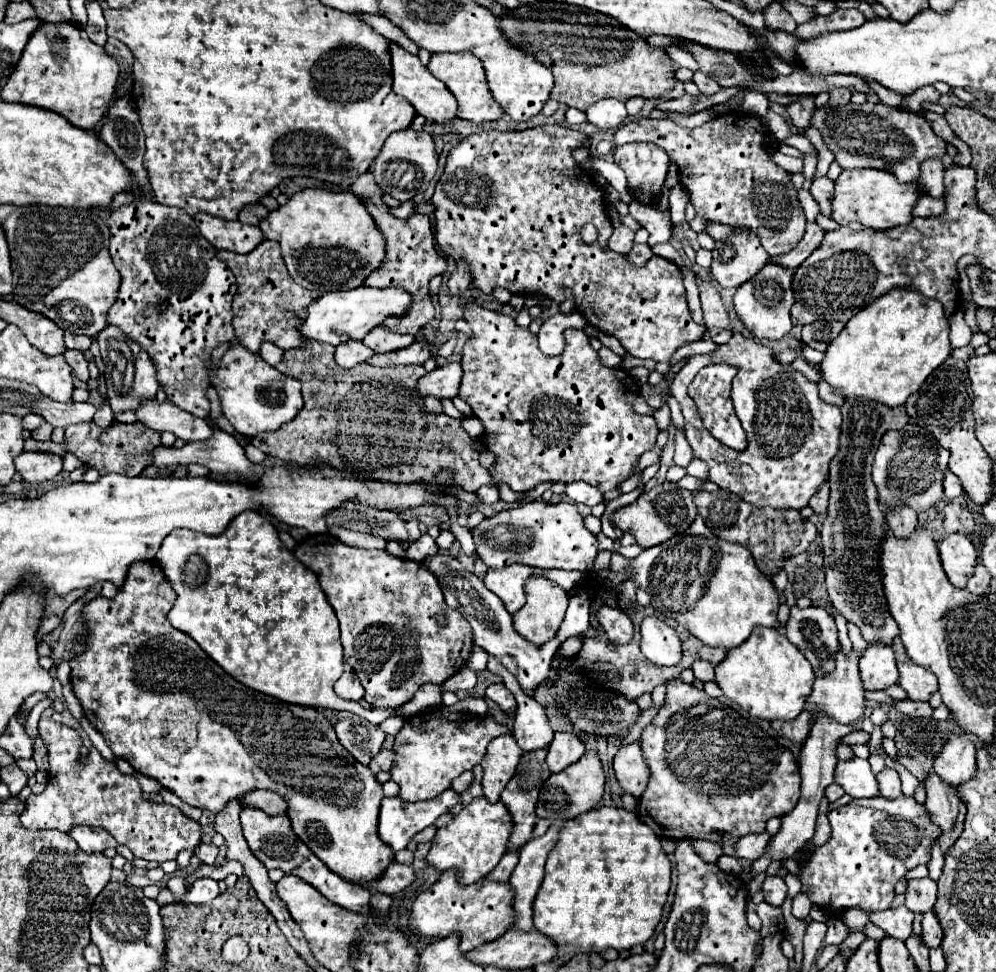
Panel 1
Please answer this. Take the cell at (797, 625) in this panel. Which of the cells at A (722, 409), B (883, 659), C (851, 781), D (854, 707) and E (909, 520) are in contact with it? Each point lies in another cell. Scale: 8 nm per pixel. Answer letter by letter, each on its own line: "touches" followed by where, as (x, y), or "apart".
A: apart
B: apart
C: apart
D: touches (834, 665)
E: apart

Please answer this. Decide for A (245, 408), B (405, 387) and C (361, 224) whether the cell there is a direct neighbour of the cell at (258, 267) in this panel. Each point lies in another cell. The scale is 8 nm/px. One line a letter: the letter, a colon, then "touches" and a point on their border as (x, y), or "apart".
A: touches (247, 348)
B: touches (297, 348)
C: touches (287, 269)

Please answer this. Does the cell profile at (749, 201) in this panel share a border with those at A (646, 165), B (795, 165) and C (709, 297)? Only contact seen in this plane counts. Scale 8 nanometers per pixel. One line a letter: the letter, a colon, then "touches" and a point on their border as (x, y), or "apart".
A: touches (647, 142)
B: touches (778, 165)
C: apart

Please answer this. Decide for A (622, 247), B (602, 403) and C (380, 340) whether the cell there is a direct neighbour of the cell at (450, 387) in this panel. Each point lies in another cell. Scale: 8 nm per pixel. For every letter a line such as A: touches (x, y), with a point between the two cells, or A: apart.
A: apart
B: touches (461, 379)
C: apart

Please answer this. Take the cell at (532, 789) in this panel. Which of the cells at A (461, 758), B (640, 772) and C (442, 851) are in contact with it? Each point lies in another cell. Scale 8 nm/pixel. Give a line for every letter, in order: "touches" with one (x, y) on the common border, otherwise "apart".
A: apart
B: apart
C: touches (512, 819)

